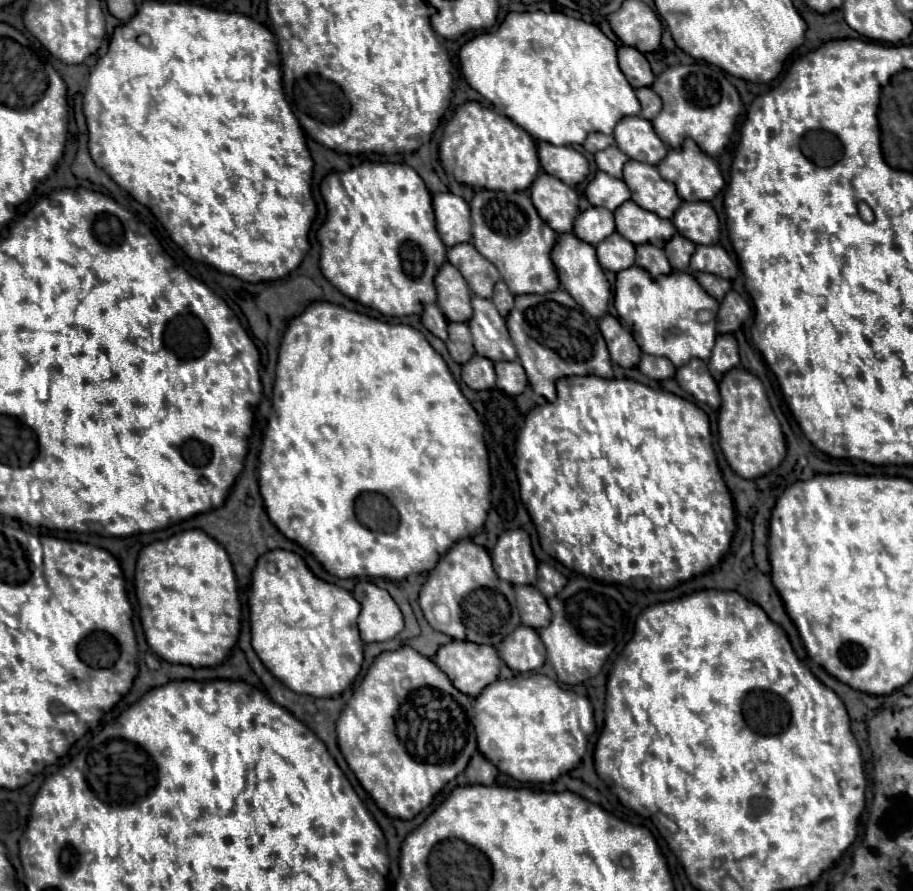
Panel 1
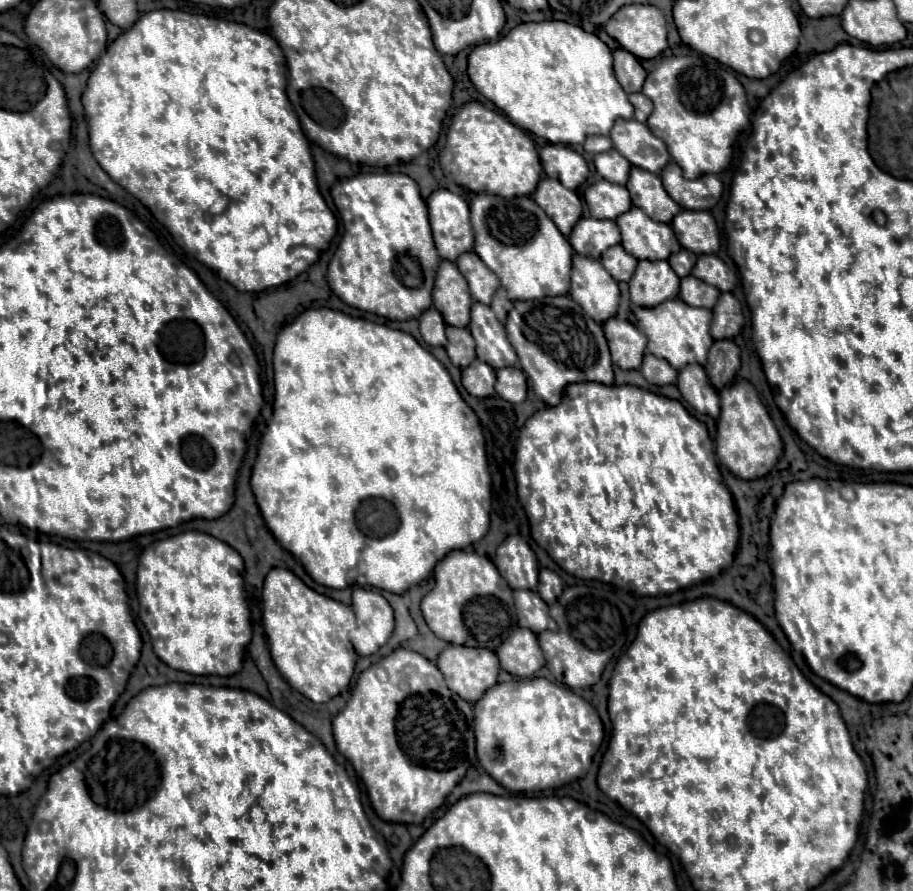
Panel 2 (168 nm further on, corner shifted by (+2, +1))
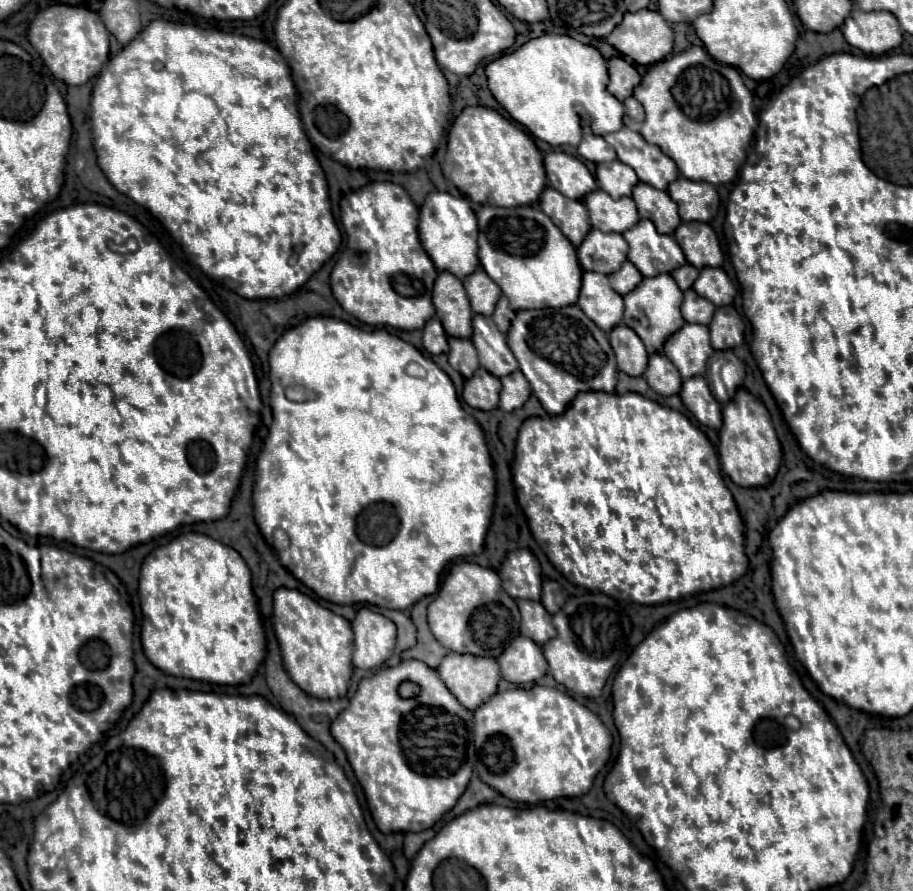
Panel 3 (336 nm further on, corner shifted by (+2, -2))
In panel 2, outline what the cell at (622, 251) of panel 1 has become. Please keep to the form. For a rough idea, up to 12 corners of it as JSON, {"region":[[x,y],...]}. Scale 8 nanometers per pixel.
{"region":[[620,244],[600,262],[618,282],[628,282],[638,264]]}

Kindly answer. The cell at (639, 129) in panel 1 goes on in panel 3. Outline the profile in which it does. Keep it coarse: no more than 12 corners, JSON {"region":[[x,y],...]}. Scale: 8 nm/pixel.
{"region":[[638,131],[604,135],[640,181],[666,189],[676,163]]}

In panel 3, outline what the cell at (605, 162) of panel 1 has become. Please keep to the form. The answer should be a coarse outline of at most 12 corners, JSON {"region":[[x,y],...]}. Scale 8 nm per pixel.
{"region":[[618,159],[598,163],[596,179],[614,199],[630,195],[636,171]]}

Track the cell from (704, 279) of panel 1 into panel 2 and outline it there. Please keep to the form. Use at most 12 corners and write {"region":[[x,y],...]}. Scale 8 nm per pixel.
{"region":[[686,276],[680,298],[688,306],[714,308],[720,292]]}

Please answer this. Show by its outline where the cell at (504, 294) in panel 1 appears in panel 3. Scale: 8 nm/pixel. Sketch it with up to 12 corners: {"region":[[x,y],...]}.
{"region":[[504,295],[498,299],[492,319],[502,333],[508,331],[514,311]]}

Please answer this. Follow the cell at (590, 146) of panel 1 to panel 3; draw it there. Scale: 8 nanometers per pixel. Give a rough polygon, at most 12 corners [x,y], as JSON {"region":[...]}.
{"region":[[586,129],[578,153],[592,163],[616,159],[604,137]]}

